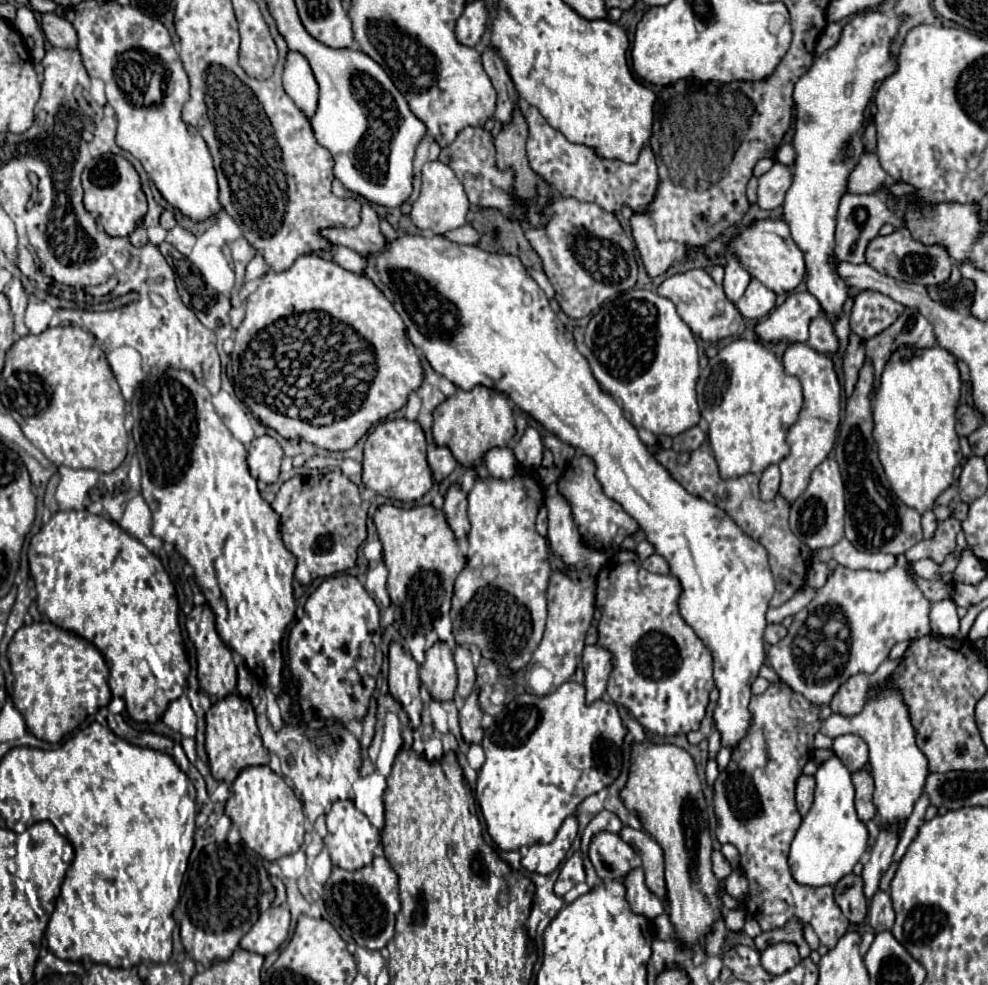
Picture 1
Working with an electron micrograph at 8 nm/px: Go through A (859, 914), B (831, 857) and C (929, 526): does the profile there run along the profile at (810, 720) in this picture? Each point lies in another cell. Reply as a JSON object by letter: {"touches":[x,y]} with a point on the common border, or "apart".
{"A":{"touches":[840,908]},"B":{"touches":[789,867]},"C":"apart"}

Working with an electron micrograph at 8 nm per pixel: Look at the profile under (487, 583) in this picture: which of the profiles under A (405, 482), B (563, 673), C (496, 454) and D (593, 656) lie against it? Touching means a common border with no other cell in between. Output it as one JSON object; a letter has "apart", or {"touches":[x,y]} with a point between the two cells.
{"A":"apart","B":{"touches":[547,609]},"C":{"touches":[504,478]},"D":"apart"}

